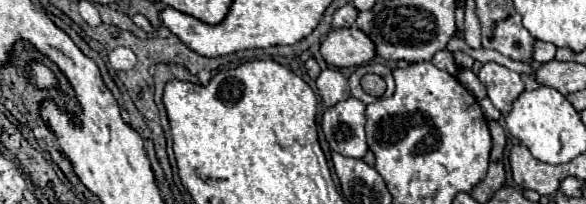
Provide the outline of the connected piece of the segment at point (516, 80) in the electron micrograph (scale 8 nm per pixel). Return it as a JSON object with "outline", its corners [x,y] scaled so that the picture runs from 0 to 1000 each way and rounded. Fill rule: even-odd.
{"outline":[[[829,304],[823,324],[816,382],[829,422],[833,480],[840,490],[840,510],[857,559],[867,559],[874,539],[877,490],[894,441],[894,412],[891,412],[887,373],[881,353],[874,353],[874,343],[867,343],[863,324],[846,314],[846,304]]]}

